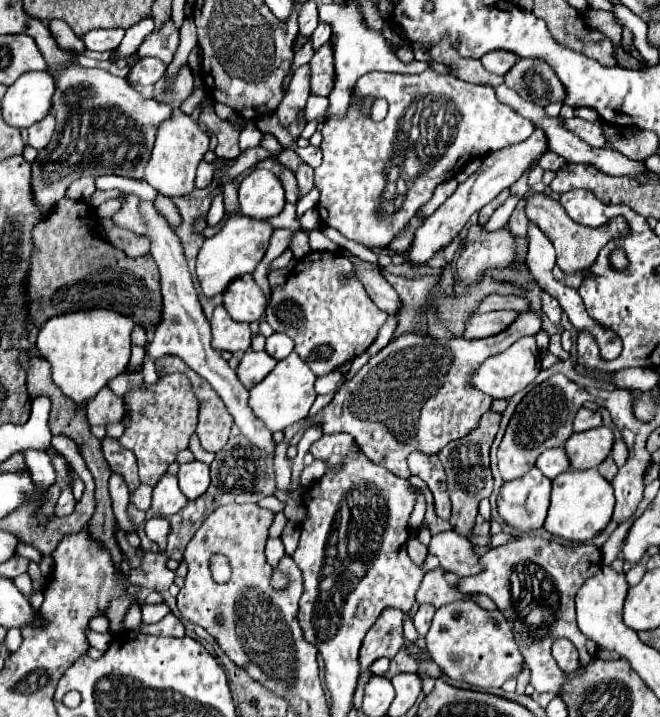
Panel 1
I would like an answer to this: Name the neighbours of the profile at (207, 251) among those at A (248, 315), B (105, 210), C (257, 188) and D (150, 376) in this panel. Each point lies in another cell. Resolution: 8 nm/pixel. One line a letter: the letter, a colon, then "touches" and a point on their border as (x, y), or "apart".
A: touches (234, 279)
B: apart
C: touches (251, 217)
D: apart

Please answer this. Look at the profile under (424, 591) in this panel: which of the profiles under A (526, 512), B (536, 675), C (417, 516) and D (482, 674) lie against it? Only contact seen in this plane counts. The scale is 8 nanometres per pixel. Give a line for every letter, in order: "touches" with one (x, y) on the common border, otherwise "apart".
A: apart
B: touches (462, 591)
C: apart
D: touches (454, 601)

